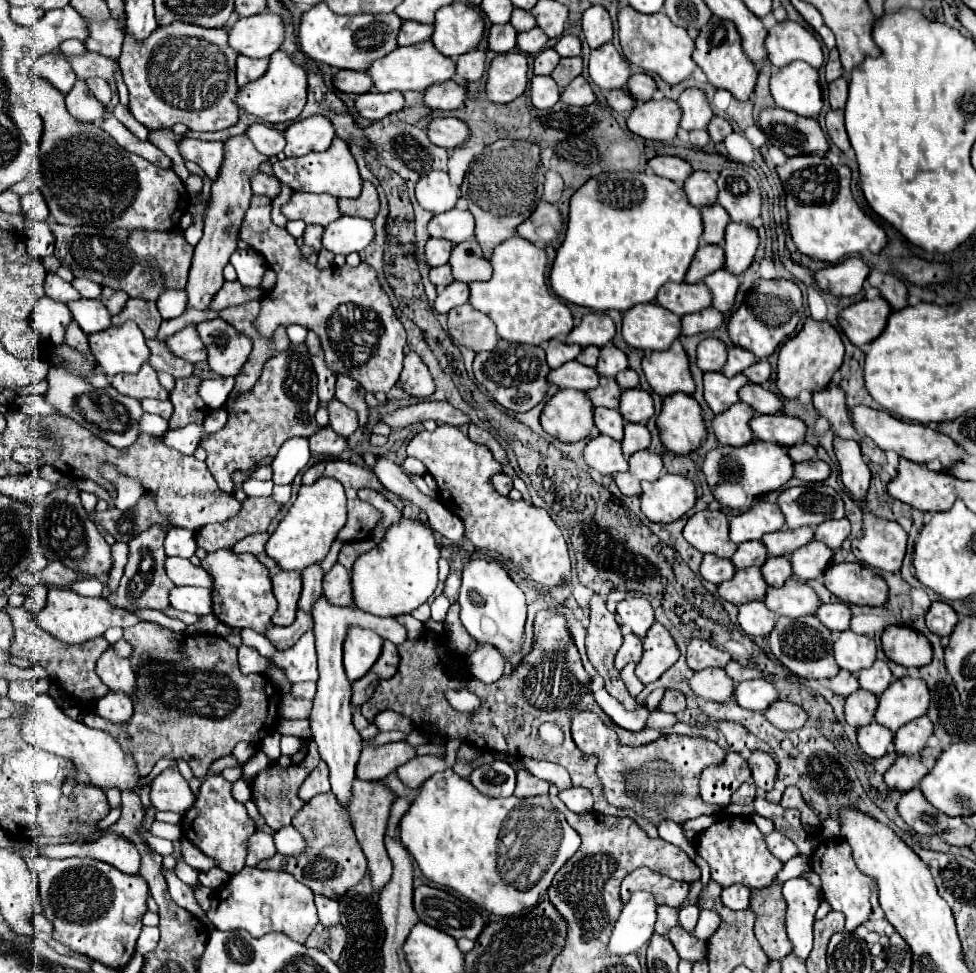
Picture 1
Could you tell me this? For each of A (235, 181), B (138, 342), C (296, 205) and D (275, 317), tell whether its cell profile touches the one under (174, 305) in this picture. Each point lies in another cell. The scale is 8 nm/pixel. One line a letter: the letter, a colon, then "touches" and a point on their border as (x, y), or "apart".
A: touches (186, 299)
B: apart
C: apart
D: apart

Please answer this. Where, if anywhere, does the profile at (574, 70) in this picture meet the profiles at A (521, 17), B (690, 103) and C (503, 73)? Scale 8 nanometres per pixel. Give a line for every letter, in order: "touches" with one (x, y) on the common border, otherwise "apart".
A: apart
B: apart
C: apart

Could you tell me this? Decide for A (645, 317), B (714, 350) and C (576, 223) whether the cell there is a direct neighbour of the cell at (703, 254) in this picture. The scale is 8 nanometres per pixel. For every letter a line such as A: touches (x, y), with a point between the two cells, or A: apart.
A: apart
B: apart
C: touches (691, 261)

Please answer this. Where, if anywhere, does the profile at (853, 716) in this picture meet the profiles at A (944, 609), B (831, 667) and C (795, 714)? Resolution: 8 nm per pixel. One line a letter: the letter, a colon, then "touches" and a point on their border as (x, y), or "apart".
A: apart
B: apart
C: apart

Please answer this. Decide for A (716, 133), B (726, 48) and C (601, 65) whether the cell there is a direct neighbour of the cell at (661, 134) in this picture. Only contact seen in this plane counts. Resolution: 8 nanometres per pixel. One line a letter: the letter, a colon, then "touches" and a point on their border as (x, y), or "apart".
A: apart
B: apart
C: apart

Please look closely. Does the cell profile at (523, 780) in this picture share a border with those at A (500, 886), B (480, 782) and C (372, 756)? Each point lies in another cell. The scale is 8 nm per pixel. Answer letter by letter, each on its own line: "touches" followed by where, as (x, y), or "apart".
A: touches (530, 796)
B: touches (515, 782)
C: apart

